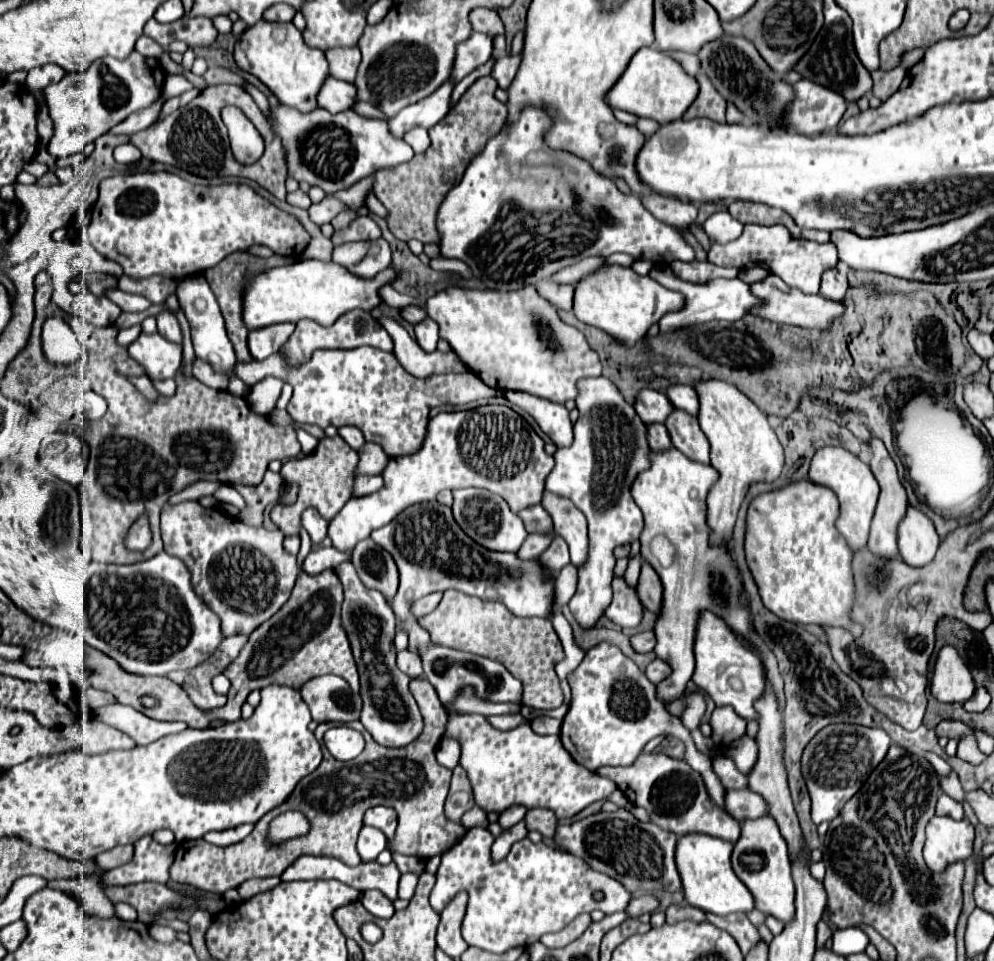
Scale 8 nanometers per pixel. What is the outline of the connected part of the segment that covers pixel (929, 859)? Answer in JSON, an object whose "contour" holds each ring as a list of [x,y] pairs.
{"contour":[[[934,816],[926,826],[924,856],[930,870],[944,870],[956,860],[972,856],[974,826],[964,820],[950,816]]]}

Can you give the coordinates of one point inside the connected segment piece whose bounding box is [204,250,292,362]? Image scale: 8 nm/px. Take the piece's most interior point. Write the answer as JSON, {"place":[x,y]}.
{"place":[224,277]}

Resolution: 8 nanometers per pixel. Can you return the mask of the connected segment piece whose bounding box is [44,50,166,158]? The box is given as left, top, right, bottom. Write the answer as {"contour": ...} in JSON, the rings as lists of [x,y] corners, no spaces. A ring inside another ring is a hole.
{"contour":[[[132,52],[124,60],[100,58],[90,64],[86,72],[66,72],[56,84],[44,88],[44,98],[54,120],[54,136],[48,142],[48,154],[54,158],[66,158],[84,152],[88,142],[106,134],[108,128],[126,120],[130,114],[152,106],[162,92],[164,70],[156,58],[146,58],[140,52]]]}

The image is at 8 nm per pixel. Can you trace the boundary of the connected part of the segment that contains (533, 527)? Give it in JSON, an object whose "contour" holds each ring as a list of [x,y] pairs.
{"contour":[[[542,504],[524,508],[522,512],[518,512],[518,516],[526,524],[528,532],[552,532],[552,520],[548,512],[542,508]]]}

